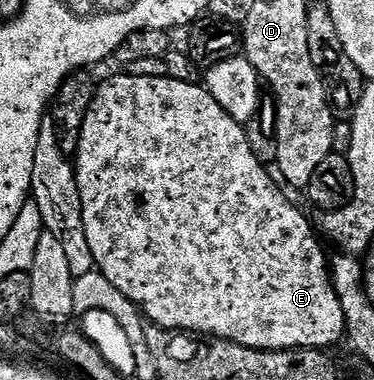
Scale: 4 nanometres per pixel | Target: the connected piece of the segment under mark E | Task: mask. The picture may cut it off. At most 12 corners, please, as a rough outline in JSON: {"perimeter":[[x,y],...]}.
{"perimeter":[[100,82],[96,268],[152,324],[324,349],[313,225],[204,84]]}

